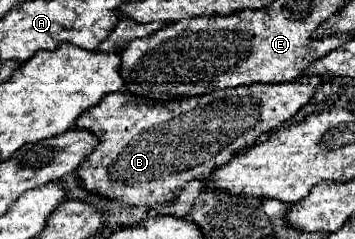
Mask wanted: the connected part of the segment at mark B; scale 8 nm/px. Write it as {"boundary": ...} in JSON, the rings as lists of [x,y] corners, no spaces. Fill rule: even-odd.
{"boundary":[[[299,77],[277,85],[259,83],[211,91],[203,97],[185,97],[165,101],[163,105],[131,101],[127,91],[109,93],[75,123],[77,129],[89,129],[101,141],[79,165],[79,179],[85,189],[93,187],[89,191],[127,205],[165,205],[183,191],[185,183],[209,179],[217,167],[241,155],[247,149],[247,139],[257,143],[261,135],[271,133],[293,117],[321,83],[323,77]]]}

